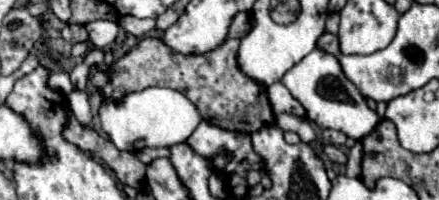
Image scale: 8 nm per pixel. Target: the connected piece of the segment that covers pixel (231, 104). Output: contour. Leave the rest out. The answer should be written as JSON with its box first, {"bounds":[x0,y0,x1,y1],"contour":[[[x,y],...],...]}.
{"bounds":[91,38,273,134],"contour":[[[145,38],[139,42],[137,48],[133,48],[129,54],[117,60],[109,72],[93,72],[91,82],[97,88],[101,88],[101,92],[109,98],[119,98],[125,92],[145,90],[149,86],[173,88],[185,94],[193,102],[193,106],[199,110],[203,120],[225,130],[251,134],[271,124],[273,112],[267,100],[267,88],[247,78],[239,70],[237,48],[239,48],[239,40],[227,40],[219,48],[207,54],[183,56],[167,48],[157,38]]]}

